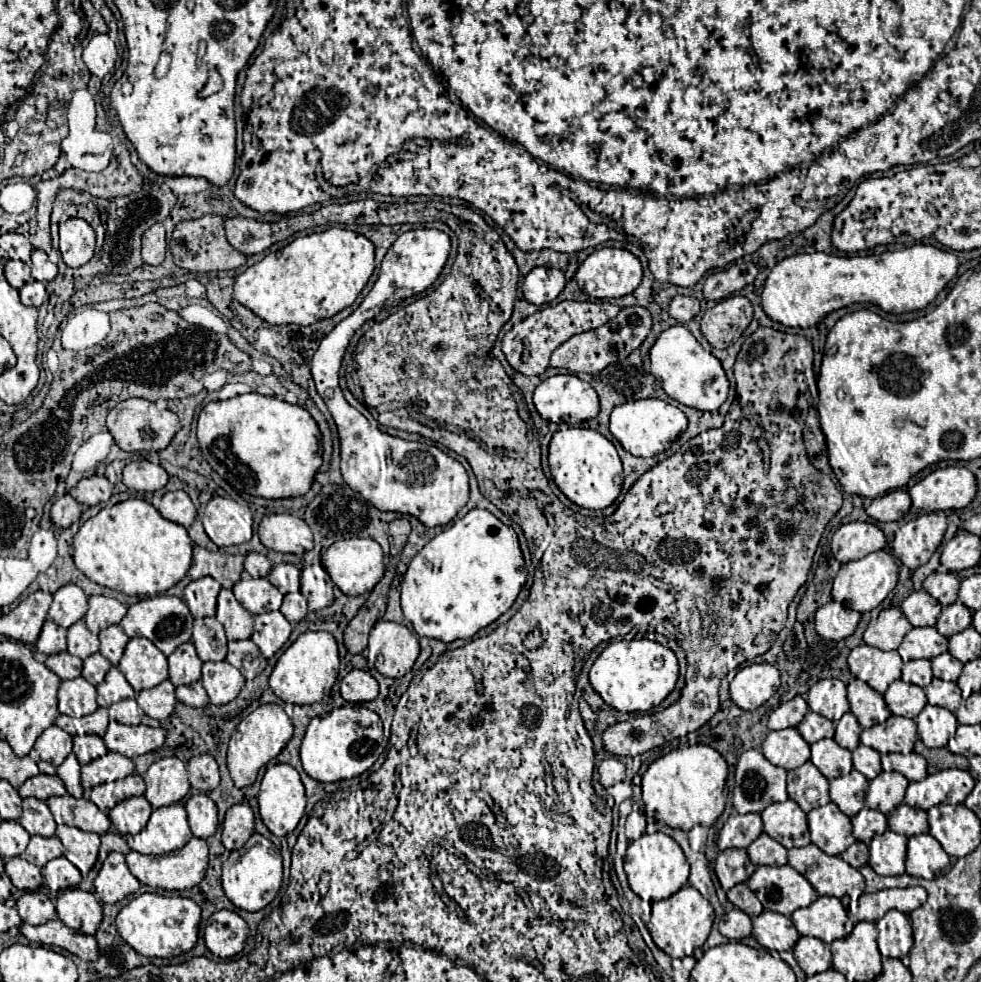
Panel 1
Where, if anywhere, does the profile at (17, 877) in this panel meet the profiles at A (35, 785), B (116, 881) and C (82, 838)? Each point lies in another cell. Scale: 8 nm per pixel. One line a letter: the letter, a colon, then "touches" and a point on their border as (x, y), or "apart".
A: apart
B: apart
C: apart

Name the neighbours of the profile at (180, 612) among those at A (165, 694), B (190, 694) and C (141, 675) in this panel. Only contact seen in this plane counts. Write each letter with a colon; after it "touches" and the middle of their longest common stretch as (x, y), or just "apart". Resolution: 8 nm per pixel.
A: apart
B: apart
C: touches (150, 642)

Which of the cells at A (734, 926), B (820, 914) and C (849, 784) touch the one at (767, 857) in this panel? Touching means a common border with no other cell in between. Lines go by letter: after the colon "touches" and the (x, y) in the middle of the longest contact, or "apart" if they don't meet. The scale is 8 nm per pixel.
A: apart
B: apart
C: apart

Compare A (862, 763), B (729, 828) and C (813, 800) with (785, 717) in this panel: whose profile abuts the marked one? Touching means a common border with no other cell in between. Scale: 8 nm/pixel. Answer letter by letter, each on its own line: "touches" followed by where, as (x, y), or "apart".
A: apart
B: apart
C: apart

